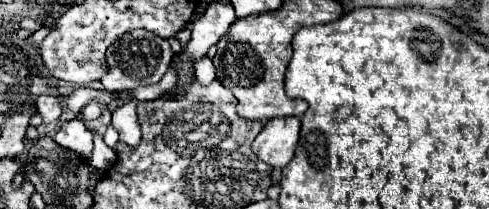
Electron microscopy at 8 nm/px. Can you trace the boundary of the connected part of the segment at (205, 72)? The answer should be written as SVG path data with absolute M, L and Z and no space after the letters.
M208 56L198 60L198 64L194 66L194 72L196 72L196 82L198 84L208 84L208 82L212 82L216 78L214 76L214 64L212 64L212 60Z

